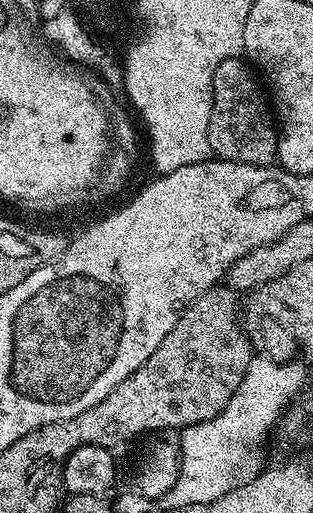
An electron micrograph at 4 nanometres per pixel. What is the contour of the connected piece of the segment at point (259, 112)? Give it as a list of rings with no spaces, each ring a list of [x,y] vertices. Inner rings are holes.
[[[243,58],[227,59],[222,61],[222,65],[218,65],[214,73],[208,130],[210,149],[215,158],[259,167],[267,167],[277,162],[278,123],[274,118],[269,96],[262,83],[260,88],[259,82],[261,83],[261,80],[257,72]]]

